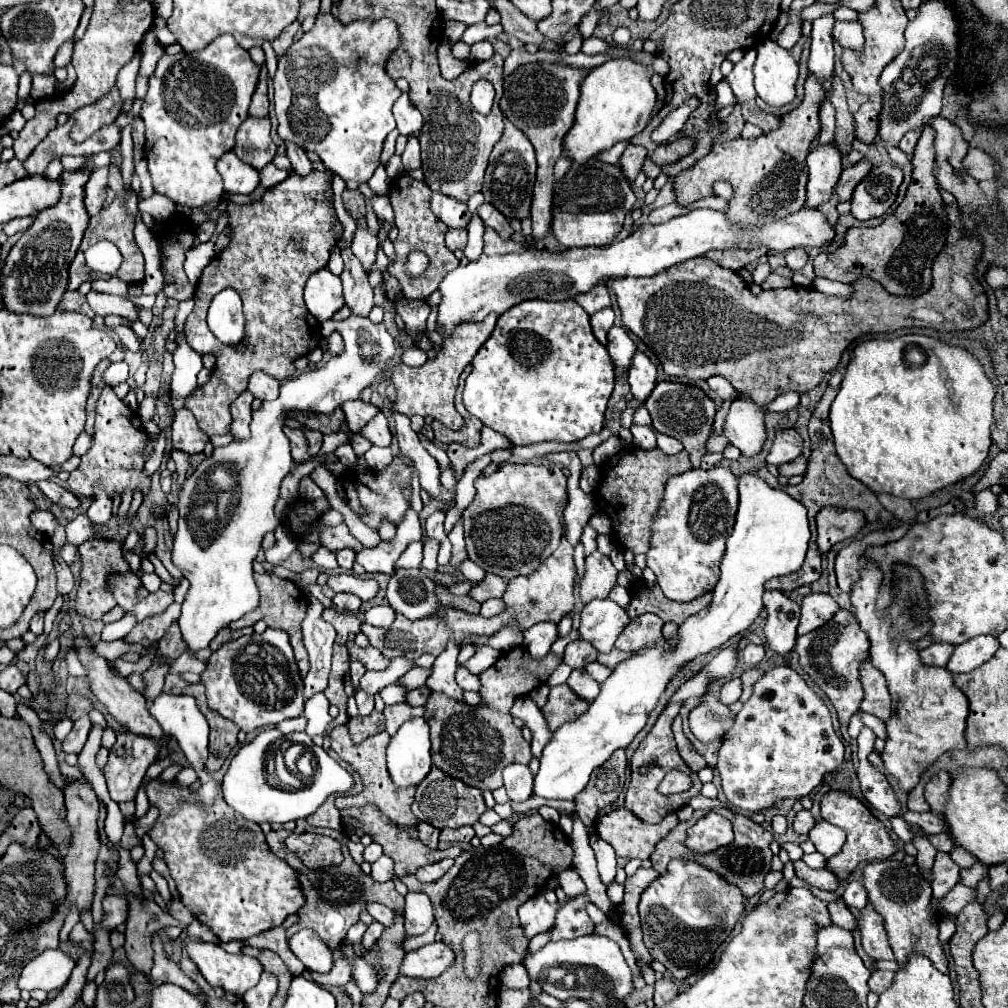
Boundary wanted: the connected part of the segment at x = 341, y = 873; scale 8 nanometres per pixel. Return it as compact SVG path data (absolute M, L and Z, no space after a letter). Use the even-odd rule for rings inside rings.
M343 844L343 856L345 856L345 860L341 866L333 866L323 872L311 872L303 864L295 864L295 868L299 872L301 890L307 900L305 900L305 906L299 910L299 922L287 930L287 936L295 934L301 928L311 928L327 942L327 946L331 950L337 950L341 946L347 930L355 922L359 922L359 912L365 910L365 906L369 902L381 902L381 904L389 906L391 910L403 912L403 896L395 890L393 882L381 884L381 882L375 882L371 876L363 874L359 864L355 864L355 860L351 858L345 844Z

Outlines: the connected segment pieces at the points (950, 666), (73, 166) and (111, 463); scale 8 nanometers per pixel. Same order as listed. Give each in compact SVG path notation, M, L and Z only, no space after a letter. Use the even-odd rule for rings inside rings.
M977 636L977 638L971 638L969 642L955 646L953 656L949 658L949 662L947 662L945 668L951 674L971 672L977 666L981 666L983 662L987 662L995 654L997 648L999 648L999 644L997 644L995 636Z
M63 156L60 159L63 167L69 171L76 171L82 169L86 165L86 159L83 156Z
M105 386L101 392L101 398L97 402L97 420L95 420L95 434L93 434L93 446L91 450L81 456L81 466L71 472L67 484L73 494L93 498L93 486L101 482L105 486L105 494L113 498L115 494L123 494L125 490L141 490L143 496L151 488L151 476L143 476L143 456L141 452L147 446L149 434L137 416L123 400L115 396L111 386Z

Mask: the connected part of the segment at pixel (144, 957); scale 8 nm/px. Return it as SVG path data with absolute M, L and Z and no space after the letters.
M125 894L129 900L129 918L127 918L127 930L125 930L125 952L127 960L133 964L135 970L139 970L143 976L149 976L151 980L151 966L153 966L153 948L151 948L151 934L159 932L167 926L177 926L182 930L187 925L171 918L159 904L143 900L139 902L131 894Z

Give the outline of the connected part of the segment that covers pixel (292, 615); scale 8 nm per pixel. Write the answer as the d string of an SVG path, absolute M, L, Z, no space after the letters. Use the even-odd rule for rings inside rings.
M257 572L257 574L255 574L255 584L257 584L259 594L261 594L261 600L259 600L257 610L245 614L245 616L239 618L237 622L233 622L229 628L237 630L237 628L243 628L243 626L253 626L257 620L265 620L265 624L267 624L269 628L281 628L281 630L285 630L285 632L289 634L289 638L291 638L291 646L293 646L293 650L295 650L295 660L297 660L297 664L299 664L299 672L301 672L301 676L305 676L307 670L309 670L307 650L305 650L303 638L301 638L301 622L303 622L303 618L305 618L305 608L307 608L307 604L305 604L305 594L303 594L293 582L283 580L283 578L279 578L279 576L271 576L271 574L267 574L267 572Z

